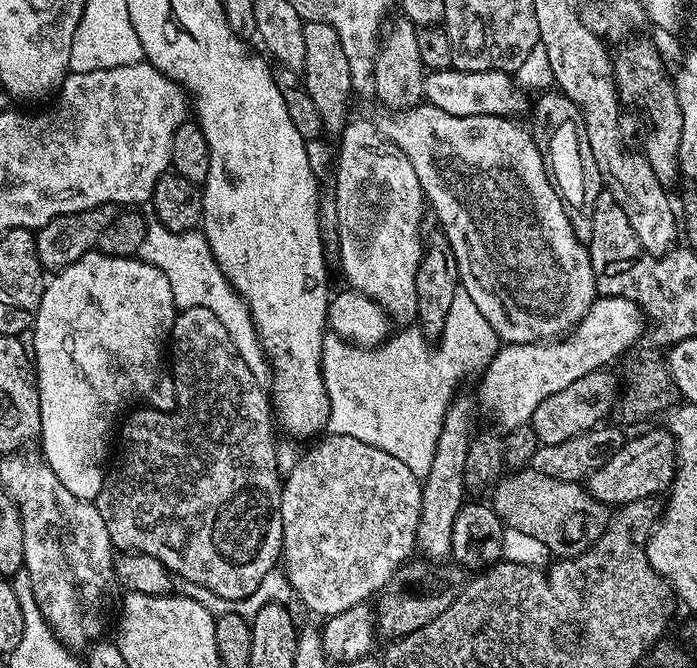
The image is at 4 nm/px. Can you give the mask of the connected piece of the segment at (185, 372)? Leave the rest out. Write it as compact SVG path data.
M194 306L193 308L183 310L177 315L174 326L172 327L172 334L170 337L170 371L172 373L172 379L176 382L176 406L177 408L172 412L158 412L155 408L150 408L147 406L141 407L139 410L133 411L131 415L127 417L128 421L125 419L123 421L122 427L118 432L118 444L120 440L120 461L116 464L116 469L111 469L110 475L107 477L106 483L102 491L100 491L99 496L96 497L94 505L101 512L102 518L105 520L105 524L109 530L109 538L112 540L113 545L120 550L131 550L133 553L144 553L146 555L152 555L154 558L161 561L165 568L167 568L170 573L175 574L177 577L179 575L183 579L182 581L189 584L197 584L198 586L204 586L207 590L214 591L222 598L226 600L232 600L235 602L242 602L247 596L252 596L260 588L260 583L268 576L268 571L272 567L277 567L278 561L282 556L282 549L284 547L284 523L282 522L282 514L280 513L280 489L282 487L282 472L276 469L276 440L272 437L272 424L274 428L274 416L270 411L270 400L262 389L261 381L254 378L252 373L251 363L247 359L240 357L241 349L236 346L235 342L232 340L232 336L227 332L226 326L223 325L218 317L215 316L214 312L210 309L203 309L202 306Z

